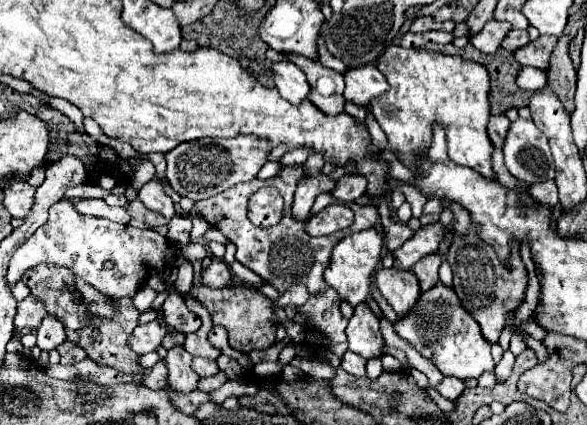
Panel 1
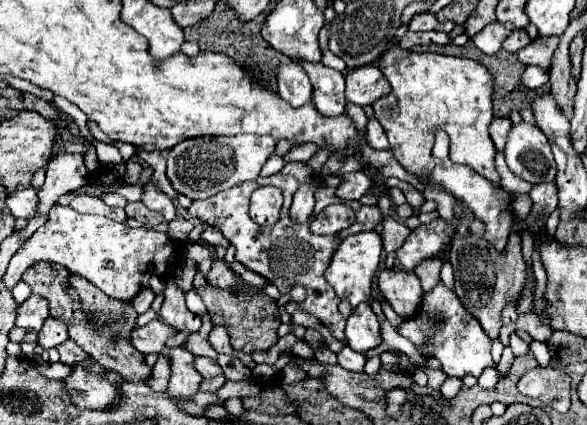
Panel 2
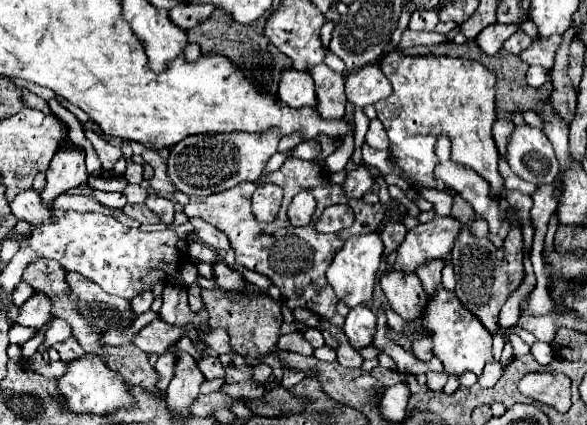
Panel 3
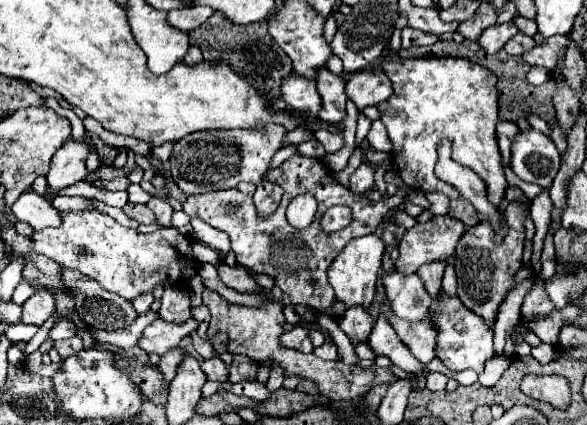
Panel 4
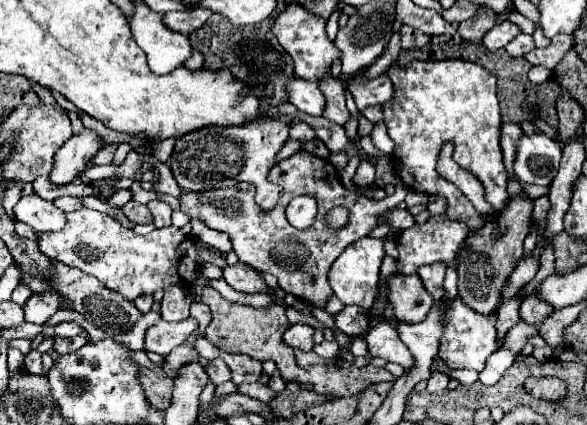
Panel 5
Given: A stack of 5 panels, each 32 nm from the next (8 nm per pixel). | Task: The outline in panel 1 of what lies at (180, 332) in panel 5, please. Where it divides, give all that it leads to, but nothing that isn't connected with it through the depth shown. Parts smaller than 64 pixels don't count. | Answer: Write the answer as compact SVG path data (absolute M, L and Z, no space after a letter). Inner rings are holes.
M154 320L154 322L148 322L144 326L136 326L134 332L130 334L130 342L128 346L136 352L136 354L146 354L146 352L154 352L160 348L160 342L162 338L166 336L168 332L168 326Z

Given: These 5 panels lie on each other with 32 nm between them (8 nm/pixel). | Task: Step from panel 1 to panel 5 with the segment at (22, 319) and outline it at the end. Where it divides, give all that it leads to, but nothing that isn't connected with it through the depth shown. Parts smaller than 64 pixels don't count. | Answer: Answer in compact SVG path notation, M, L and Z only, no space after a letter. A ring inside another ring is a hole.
M50 290L38 292L24 304L26 322L42 326L54 312L58 312L58 308L60 308L60 298L56 292Z

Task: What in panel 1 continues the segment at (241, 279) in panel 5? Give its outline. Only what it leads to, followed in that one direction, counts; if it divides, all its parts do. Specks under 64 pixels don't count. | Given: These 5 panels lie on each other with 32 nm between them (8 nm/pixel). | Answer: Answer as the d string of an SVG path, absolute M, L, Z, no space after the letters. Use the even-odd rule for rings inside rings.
M212 258L212 262L202 270L202 284L208 288L224 288L230 284L230 268L224 260Z

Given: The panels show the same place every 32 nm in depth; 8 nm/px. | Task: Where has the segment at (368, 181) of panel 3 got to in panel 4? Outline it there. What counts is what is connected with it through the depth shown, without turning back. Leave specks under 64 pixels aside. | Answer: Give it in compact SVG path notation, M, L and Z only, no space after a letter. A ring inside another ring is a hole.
M362 162L360 168L350 176L348 190L354 194L364 194L374 186L374 168L368 162Z

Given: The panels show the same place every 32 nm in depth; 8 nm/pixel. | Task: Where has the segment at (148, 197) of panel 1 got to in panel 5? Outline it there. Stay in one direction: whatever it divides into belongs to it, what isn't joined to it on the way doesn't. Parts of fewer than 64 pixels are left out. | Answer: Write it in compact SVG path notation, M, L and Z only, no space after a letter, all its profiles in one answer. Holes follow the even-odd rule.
M152 200L146 204L150 208L150 212L154 214L154 226L156 228L164 228L164 226L170 226L170 214L172 214L172 208L162 202L162 200Z

